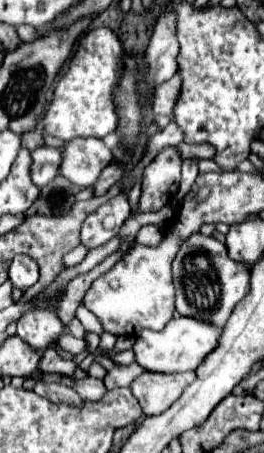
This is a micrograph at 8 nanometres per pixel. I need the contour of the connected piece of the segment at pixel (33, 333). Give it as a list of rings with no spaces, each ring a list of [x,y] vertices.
[[[33,311],[33,315],[23,315],[17,323],[17,335],[31,345],[35,351],[45,351],[63,333],[63,323],[51,311]]]

